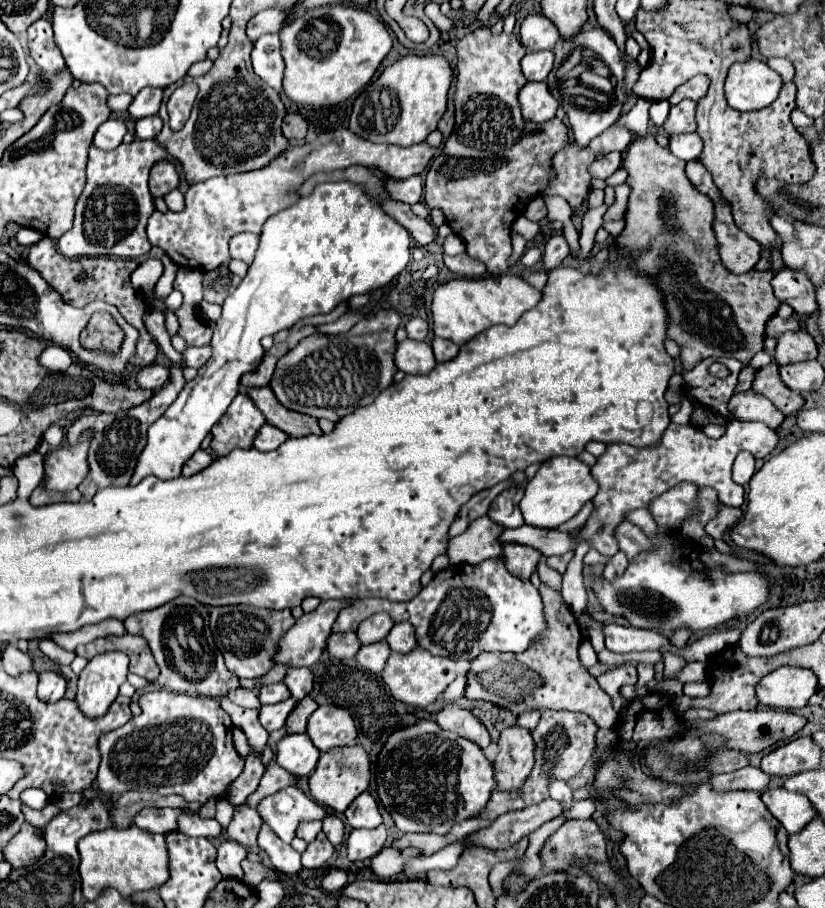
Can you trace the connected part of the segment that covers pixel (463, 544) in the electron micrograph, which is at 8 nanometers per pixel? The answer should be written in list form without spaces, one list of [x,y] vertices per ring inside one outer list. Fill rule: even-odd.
[[[482,516],[474,520],[468,530],[448,544],[448,558],[451,565],[480,564],[488,558],[502,558],[504,546],[500,542],[500,534],[504,528],[500,524],[494,524],[488,516]]]

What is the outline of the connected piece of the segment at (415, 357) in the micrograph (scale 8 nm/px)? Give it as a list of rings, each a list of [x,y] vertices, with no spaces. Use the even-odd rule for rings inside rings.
[[[414,340],[400,342],[394,360],[398,370],[402,370],[404,374],[428,374],[436,366],[430,344]]]

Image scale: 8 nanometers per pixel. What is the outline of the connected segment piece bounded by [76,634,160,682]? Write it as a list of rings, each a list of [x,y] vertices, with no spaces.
[[[124,634],[124,636],[106,636],[106,638],[98,638],[94,642],[88,642],[84,646],[76,648],[76,654],[90,660],[98,654],[110,652],[110,650],[122,650],[128,654],[130,658],[130,672],[136,676],[146,678],[148,682],[154,682],[160,674],[152,652],[146,644],[146,640],[142,636],[134,636],[134,634]]]

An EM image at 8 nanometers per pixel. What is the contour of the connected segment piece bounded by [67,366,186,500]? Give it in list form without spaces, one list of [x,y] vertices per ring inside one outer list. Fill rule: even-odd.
[[[170,366],[170,382],[166,386],[162,386],[160,390],[156,390],[154,396],[146,404],[140,404],[140,406],[134,406],[134,408],[128,408],[128,410],[120,410],[116,414],[88,414],[88,416],[78,418],[70,426],[70,430],[67,432],[67,440],[72,446],[78,443],[80,434],[86,428],[96,430],[94,440],[90,444],[90,452],[88,452],[90,474],[78,486],[84,500],[92,500],[98,490],[108,488],[108,486],[128,486],[130,476],[132,476],[134,466],[136,466],[136,458],[146,444],[148,428],[168,410],[168,406],[176,400],[178,392],[184,388],[184,384],[186,384],[186,380],[184,380],[182,370],[178,366]]]

